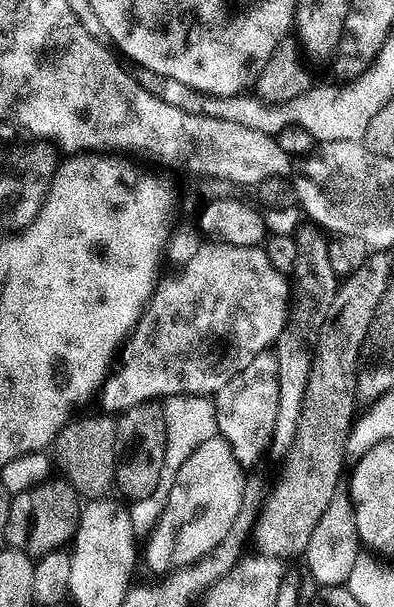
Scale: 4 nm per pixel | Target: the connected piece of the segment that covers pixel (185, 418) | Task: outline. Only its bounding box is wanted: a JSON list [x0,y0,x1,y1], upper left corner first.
[128,395,218,537]

